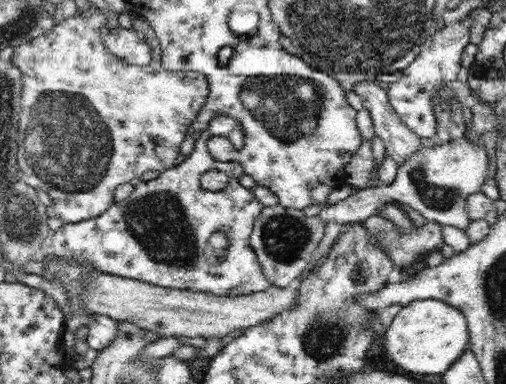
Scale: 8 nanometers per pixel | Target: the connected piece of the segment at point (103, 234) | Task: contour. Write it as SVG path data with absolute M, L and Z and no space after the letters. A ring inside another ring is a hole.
M217 117L216 120L213 120L211 128L201 132L201 137L196 140L195 149L188 156L189 158L187 158L182 164L179 164L173 169L167 170L165 173L161 173L158 178L155 178L155 180L149 180L149 182L146 183L141 181L136 185L135 192L133 192L131 196L126 200L123 200L121 203L115 202L106 212L103 212L103 214L98 215L96 218L89 218L89 220L84 220L78 223L65 223L55 233L52 233L52 247L54 254L77 255L79 259L91 259L96 266L101 268L101 272L113 273L114 275L149 282L150 284L164 288L189 289L198 293L213 293L217 296L225 295L230 297L250 295L251 293L260 293L261 291L267 290L271 285L263 273L260 260L258 259L257 253L253 250L252 242L250 241L252 233L255 232L255 221L257 218L262 216L265 206L261 201L259 201L259 199L257 199L257 197L255 197L255 191L253 188L245 188L245 186L242 186L239 183L239 178L245 174L243 166L239 162L227 162L225 164L217 161L215 157L211 155L211 152L209 151L209 140L215 138L215 136L225 136L230 140L236 150L241 150L244 146L242 131L238 129L238 124L235 123L235 121L229 120L227 117ZM212 169L223 170L229 176L230 181L224 190L214 192L204 190L201 187L200 180L202 174ZM217 230L222 230L227 235L227 238L229 238L229 250L227 250L227 254L224 254L219 258L216 263L213 263L207 258L207 256L205 256L205 254L207 253L207 240L209 240L209 236Z

